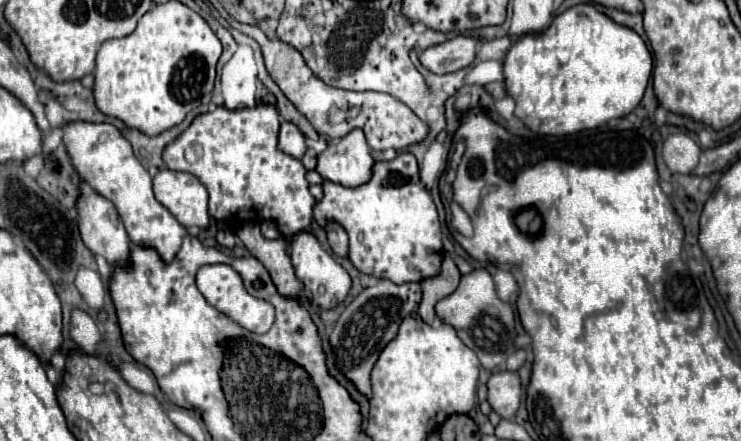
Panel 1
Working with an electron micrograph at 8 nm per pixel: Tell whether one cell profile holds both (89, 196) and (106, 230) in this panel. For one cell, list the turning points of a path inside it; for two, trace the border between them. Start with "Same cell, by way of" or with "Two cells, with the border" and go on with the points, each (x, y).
Same cell, by way of (103, 227)

